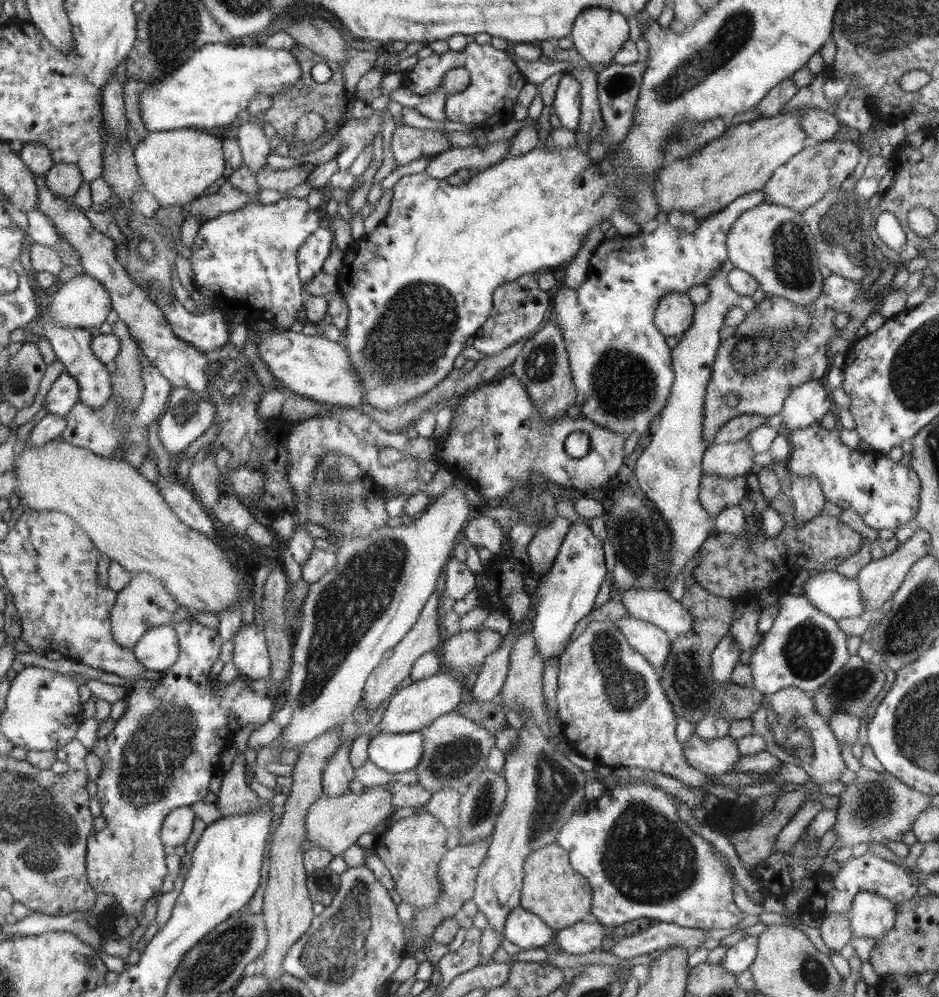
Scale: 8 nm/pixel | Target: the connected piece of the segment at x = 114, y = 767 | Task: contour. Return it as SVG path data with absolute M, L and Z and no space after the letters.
M191 616L183 621L175 621L172 623L173 629L177 634L177 641L179 645L179 654L178 659L174 665L172 665L168 670L164 671L164 674L159 678L159 686L156 686L152 689L132 688L128 691L125 696L126 710L122 713L122 716L116 721L114 729L104 738L106 744L108 745L108 756L110 761L103 762L101 767L100 775L96 782L97 788L97 799L100 802L101 806L101 815L106 819L106 826L102 831L88 835L87 838L87 854L86 854L86 873L88 873L88 883L92 885L92 889L98 894L112 895L116 899L113 902L111 908L106 909L101 915L100 920L102 925L112 924L115 919L119 919L122 916L134 917L138 922L142 919L142 908L155 893L160 892L163 884L164 877L169 873L167 865L165 862L165 855L168 852L166 847L161 841L161 826L164 822L164 819L170 811L174 808L180 806L191 806L192 803L202 801L206 796L209 788L209 782L212 776L217 774L220 770L220 753L225 750L227 747L230 747L233 744L234 730L230 726L230 721L232 719L237 720L239 726L248 726L252 724L252 728L260 728L265 722L271 720L271 714L275 709L275 706L272 704L272 700L267 696L261 696L255 691L252 691L248 685L246 685L246 680L250 680L248 676L238 675L232 683L224 684L220 683L218 679L210 678L210 671L212 670L212 665L219 659L221 653L221 644L222 640L219 638L219 633L215 629L203 626L198 623L196 619Z

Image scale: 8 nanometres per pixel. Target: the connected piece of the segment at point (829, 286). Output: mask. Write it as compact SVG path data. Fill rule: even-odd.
M832 273L830 276L823 278L823 287L817 299L809 305L797 307L789 300L783 299L781 296L774 296L766 293L765 298L757 304L753 311L748 311L737 328L733 340L722 340L717 350L714 366L712 366L712 374L706 392L706 404L704 404L704 441L710 447L714 443L716 433L720 431L720 427L730 419L738 417L742 414L756 414L760 417L772 417L782 412L784 402L790 392L796 386L819 380L829 369L827 360L828 343L834 340L837 336L846 340L854 341L860 325L864 323L869 315L872 315L874 306L888 290L886 287L873 300L868 300L865 297L867 291L862 287L861 282L845 279ZM839 312L848 314L849 322L846 327L838 329L834 327L834 317ZM730 394L739 396L740 402L736 407L727 406L726 398Z

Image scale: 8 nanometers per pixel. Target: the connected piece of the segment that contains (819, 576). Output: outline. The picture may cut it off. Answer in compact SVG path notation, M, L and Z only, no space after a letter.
M833 566L811 576L803 588L802 596L835 621L865 614L857 579L836 572Z

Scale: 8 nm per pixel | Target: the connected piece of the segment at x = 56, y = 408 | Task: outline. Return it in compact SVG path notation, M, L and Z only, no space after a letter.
M64 372L58 376L52 384L52 388L46 394L44 409L48 414L64 417L68 415L80 398L80 387L76 380Z

